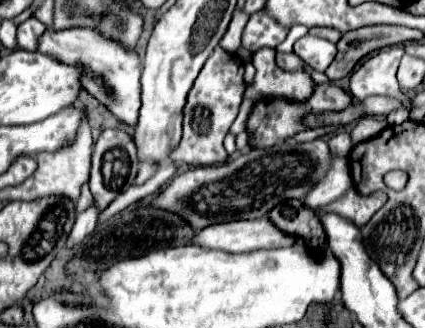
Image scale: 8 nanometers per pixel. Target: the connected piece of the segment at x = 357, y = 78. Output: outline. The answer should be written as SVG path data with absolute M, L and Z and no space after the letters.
M404 45L381 48L377 54L369 56L355 74L351 74L349 92L355 100L363 102L369 96L395 96L406 102L409 98L399 88L397 66L405 54Z

